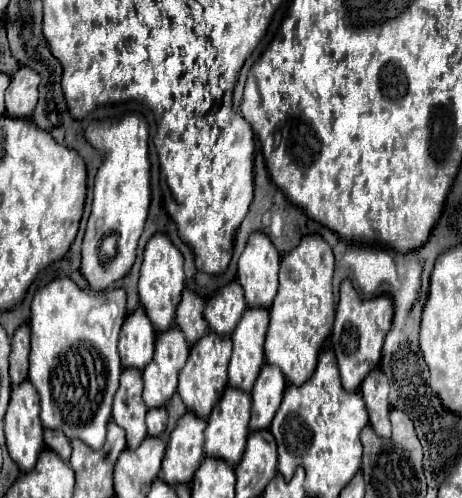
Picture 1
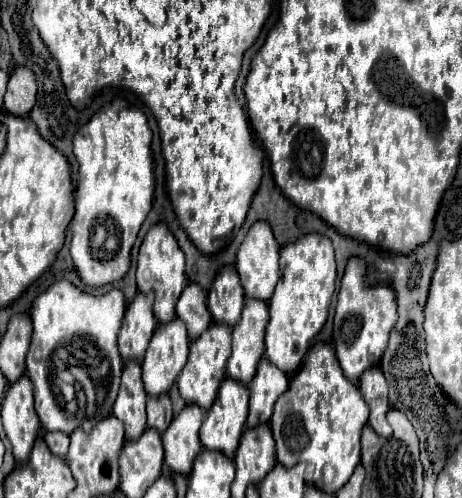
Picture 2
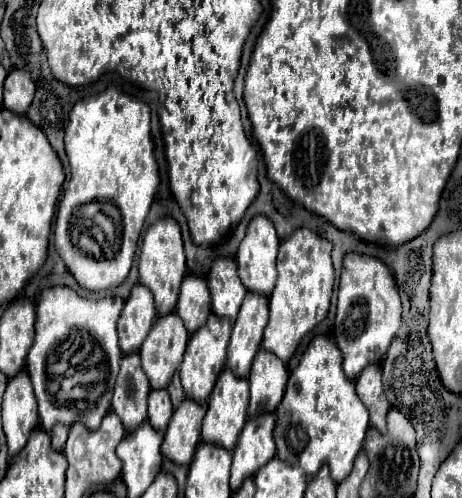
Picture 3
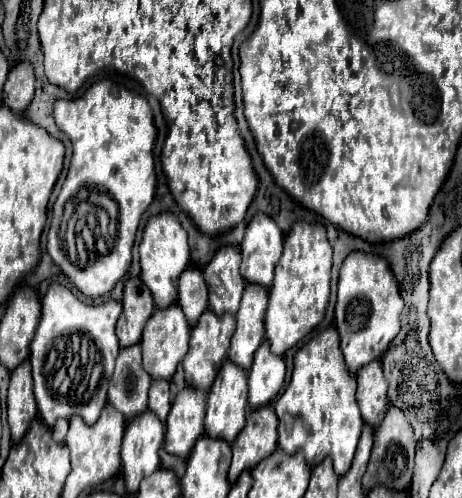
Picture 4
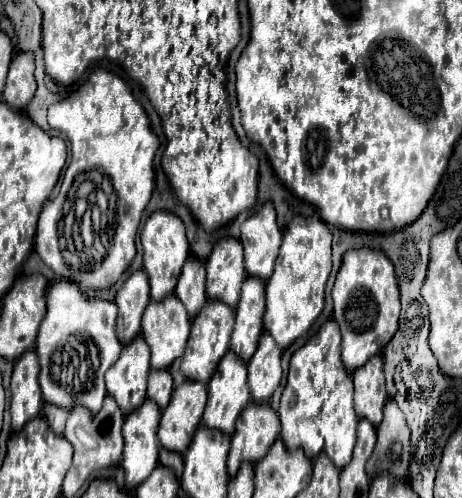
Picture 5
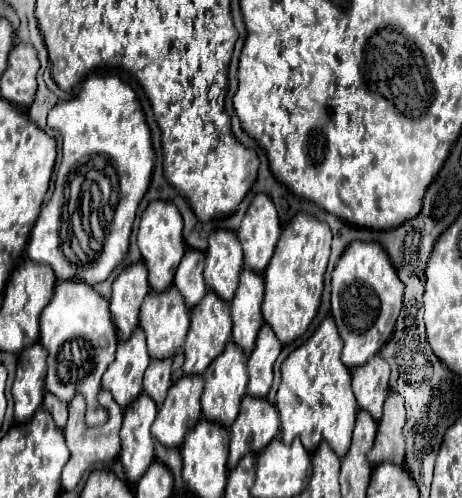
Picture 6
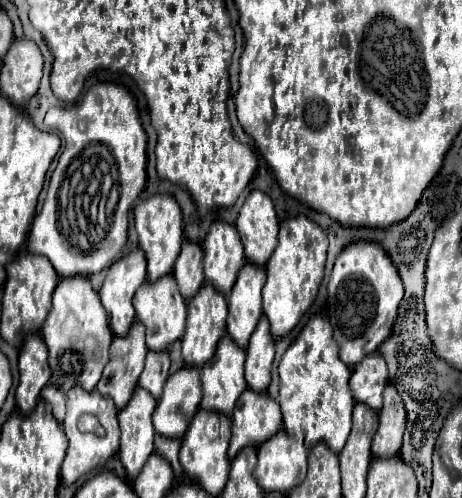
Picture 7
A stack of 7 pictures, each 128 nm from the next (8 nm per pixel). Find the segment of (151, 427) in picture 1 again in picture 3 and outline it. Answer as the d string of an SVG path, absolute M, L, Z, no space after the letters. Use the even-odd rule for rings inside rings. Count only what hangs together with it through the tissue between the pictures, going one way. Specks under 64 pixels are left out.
M152 390L148 396L148 422L158 430L166 430L172 412L168 390Z

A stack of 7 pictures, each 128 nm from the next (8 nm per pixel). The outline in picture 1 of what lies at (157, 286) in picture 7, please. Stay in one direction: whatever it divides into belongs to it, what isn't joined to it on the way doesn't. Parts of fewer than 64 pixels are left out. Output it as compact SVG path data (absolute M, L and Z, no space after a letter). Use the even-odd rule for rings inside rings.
M172 326L172 328L168 328L168 332L160 332L156 336L156 352L152 356L152 362L142 370L142 374L144 374L144 402L148 408L164 406L172 398L172 394L176 392L176 386L178 386L178 374L188 360L188 352L190 352L190 346L184 340L184 332L180 332L180 328Z

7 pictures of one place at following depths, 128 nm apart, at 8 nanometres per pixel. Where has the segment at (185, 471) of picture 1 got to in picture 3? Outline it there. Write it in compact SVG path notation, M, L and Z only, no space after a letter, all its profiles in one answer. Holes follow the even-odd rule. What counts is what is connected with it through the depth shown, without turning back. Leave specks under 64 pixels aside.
M186 398L176 410L164 432L162 454L176 462L188 466L196 446L200 442L200 424L204 418L204 404Z

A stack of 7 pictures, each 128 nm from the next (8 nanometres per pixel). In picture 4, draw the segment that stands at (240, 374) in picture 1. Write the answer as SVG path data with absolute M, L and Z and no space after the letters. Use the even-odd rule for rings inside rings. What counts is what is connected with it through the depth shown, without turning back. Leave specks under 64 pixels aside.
M246 284L244 300L236 312L236 332L228 358L240 368L252 366L252 356L258 344L264 340L264 314L266 314L268 290L260 284Z

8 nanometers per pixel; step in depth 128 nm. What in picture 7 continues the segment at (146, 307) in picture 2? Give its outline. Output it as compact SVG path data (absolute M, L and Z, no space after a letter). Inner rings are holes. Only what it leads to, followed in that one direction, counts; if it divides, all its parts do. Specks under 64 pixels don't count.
M140 248L114 262L100 288L100 300L108 314L110 328L116 336L124 336L134 322L132 298L140 284L146 282L146 256Z

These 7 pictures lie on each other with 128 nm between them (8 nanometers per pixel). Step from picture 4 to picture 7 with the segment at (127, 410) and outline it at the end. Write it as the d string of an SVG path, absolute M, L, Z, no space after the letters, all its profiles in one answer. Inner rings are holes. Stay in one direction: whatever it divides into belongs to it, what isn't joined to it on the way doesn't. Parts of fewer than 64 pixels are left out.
M136 320L128 330L128 336L114 336L110 344L110 360L96 386L96 390L102 396L112 398L120 410L128 404L144 366L144 356L148 352L144 330L144 324Z

